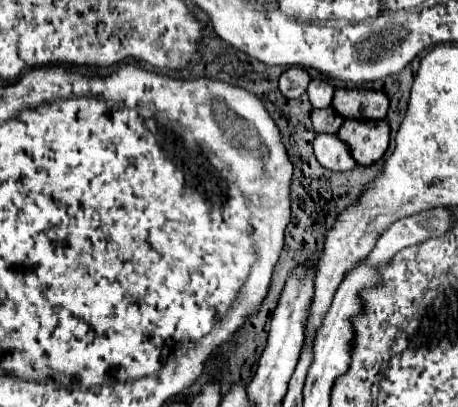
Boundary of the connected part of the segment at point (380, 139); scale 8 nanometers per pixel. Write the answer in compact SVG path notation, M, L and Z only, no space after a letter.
M346 119L338 131L338 137L348 143L350 155L358 165L372 165L382 159L390 141L390 127L386 121L354 121Z

